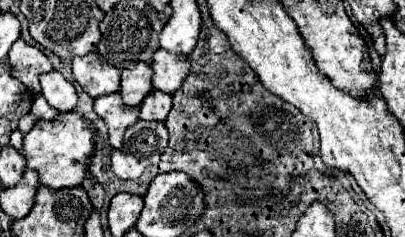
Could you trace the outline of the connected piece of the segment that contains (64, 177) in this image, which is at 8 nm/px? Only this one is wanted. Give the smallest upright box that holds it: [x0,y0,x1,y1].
[22,111,94,189]

